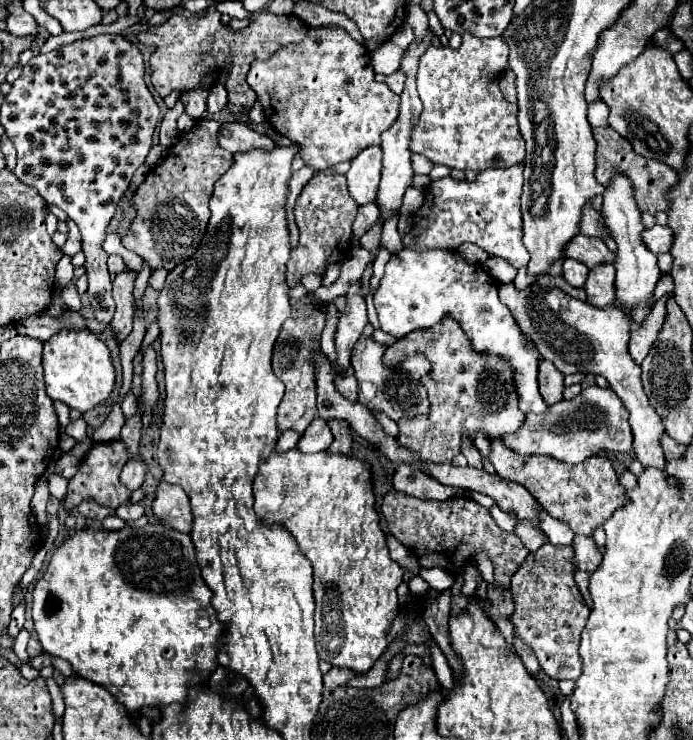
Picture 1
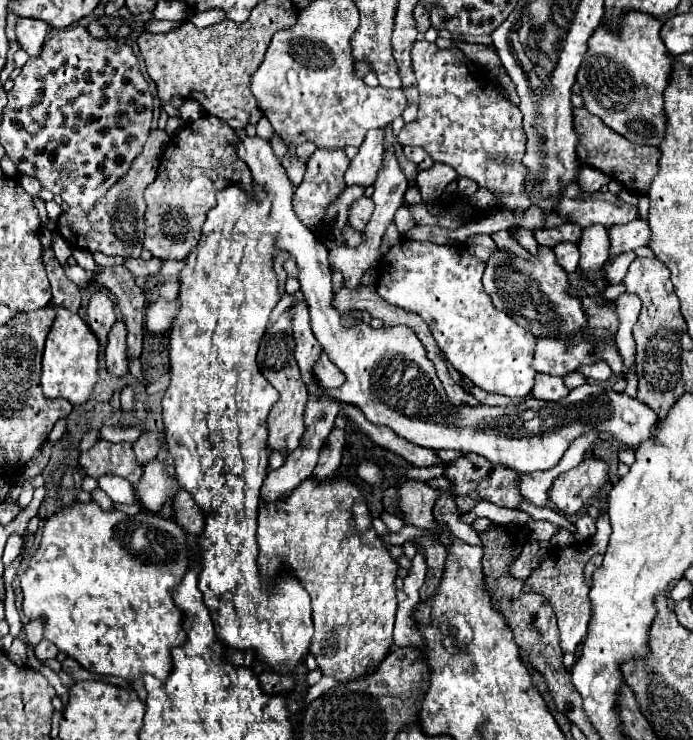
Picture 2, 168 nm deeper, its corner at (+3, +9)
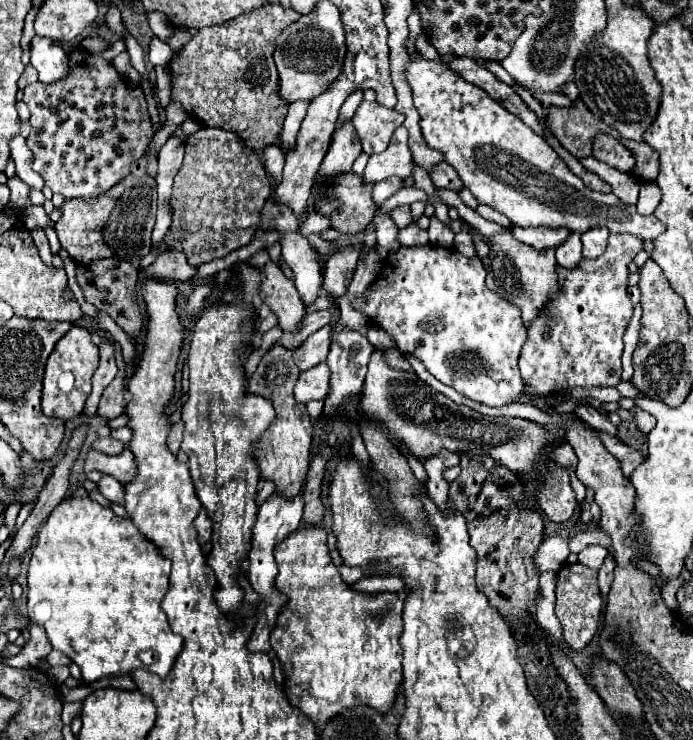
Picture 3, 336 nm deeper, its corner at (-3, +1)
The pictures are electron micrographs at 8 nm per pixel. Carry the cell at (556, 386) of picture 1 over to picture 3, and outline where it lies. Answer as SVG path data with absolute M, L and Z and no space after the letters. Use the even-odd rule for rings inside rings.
M580 406L580 408L576 408L574 414L580 416L580 418L584 418L584 422L588 422L592 428L596 428L600 432L606 432L612 438L618 438L618 428L608 420L608 416L600 414L598 410L594 410L590 406Z

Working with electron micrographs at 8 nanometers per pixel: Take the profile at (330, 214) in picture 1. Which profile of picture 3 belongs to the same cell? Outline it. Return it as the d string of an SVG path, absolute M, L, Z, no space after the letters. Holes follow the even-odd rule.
M346 120L332 136L332 144L328 148L328 154L320 166L322 176L336 176L342 172L350 172L354 160L360 156L362 144L356 136L356 130L350 120Z

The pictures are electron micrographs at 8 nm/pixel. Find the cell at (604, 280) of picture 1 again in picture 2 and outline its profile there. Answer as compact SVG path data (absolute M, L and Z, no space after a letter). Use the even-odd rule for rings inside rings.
M604 226L586 228L582 232L578 248L580 248L580 270L590 278L598 276L604 262L608 260L608 250L610 250L608 230Z

